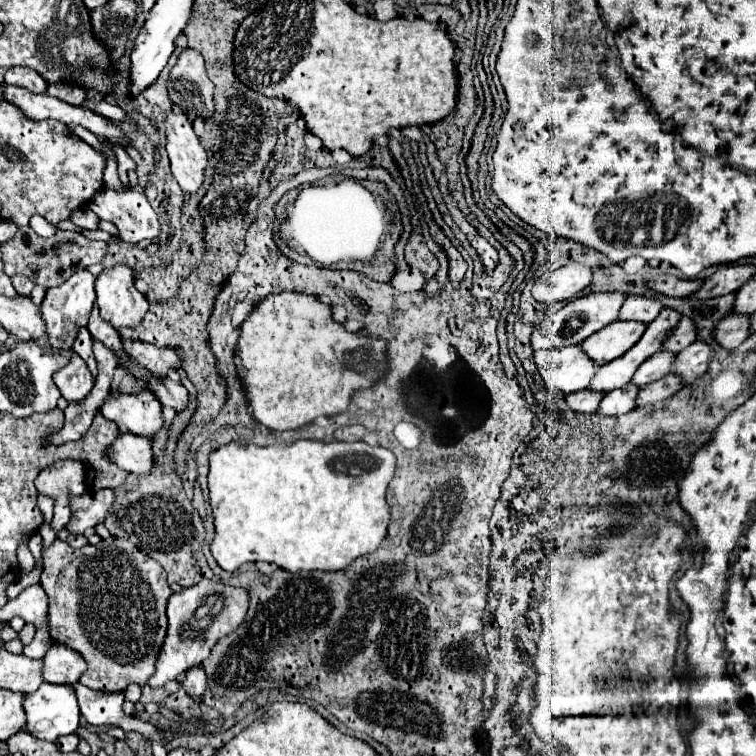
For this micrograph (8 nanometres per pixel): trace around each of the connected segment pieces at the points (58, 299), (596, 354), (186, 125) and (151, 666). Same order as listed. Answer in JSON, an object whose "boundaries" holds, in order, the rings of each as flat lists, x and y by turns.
{"boundaries":[[[83,269,83,271,73,273,63,285,51,287,51,289,47,291,47,295,45,295,43,303,41,303,41,313,43,313,43,317,45,317,45,323,47,323,47,329,49,329,53,347,65,349,65,351,71,349,77,331,79,331,83,325,87,325,91,307,93,307,93,303,95,303,95,281,97,281,97,277,91,275,87,269]],[[615,321,587,337,581,347,589,357,603,365,627,353,641,339,645,329,647,325,643,321]],[[173,111,167,117,167,155,171,161,171,175,189,197,197,193,205,179,207,153,201,147,193,125,181,111]],[[109,537,97,545,73,549,67,541,55,539,49,549,43,549,41,587,49,597,49,627,55,643,63,643,81,653,87,661,87,671,79,683,105,693,123,693,129,685,145,685,155,673,157,657,167,635,167,599,171,587,165,569,137,549,131,541]]]}

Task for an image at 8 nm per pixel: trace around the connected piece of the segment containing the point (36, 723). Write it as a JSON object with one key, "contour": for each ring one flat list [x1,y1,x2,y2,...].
{"contour":[[43,683,25,699,27,731,39,739,55,741,61,735,75,733,79,727,79,703,71,685]]}

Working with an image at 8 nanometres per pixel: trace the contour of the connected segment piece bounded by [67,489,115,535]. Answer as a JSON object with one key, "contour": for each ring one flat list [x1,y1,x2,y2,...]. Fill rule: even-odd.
{"contour":[[101,489,97,493,85,493,83,497,77,497,77,505,73,505,73,509,77,509,77,517,73,517,73,525,67,525,67,529,77,535,81,535,85,529,93,529,105,521,113,503,113,489]]}

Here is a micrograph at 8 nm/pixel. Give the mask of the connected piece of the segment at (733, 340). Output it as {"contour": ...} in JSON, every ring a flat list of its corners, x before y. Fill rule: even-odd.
{"contour":[[743,313,727,315,717,325,715,337,723,347,735,349,737,345,741,345,743,341,747,341,751,337,751,315,743,315]]}

